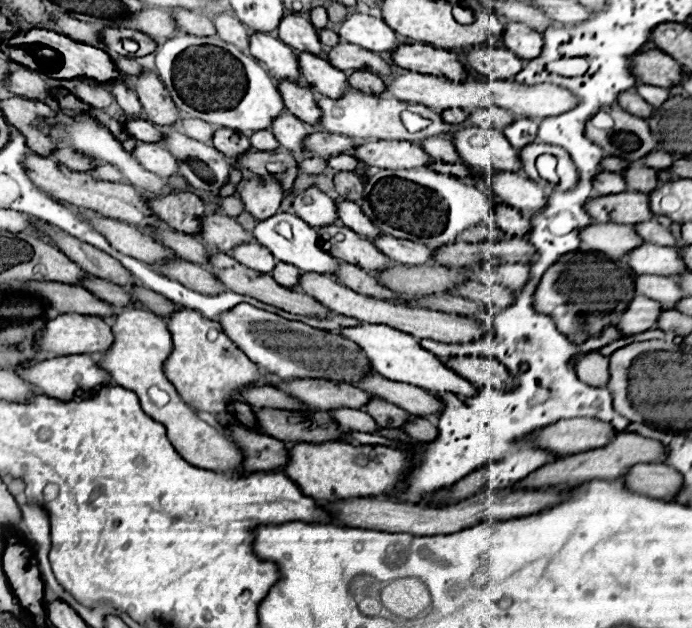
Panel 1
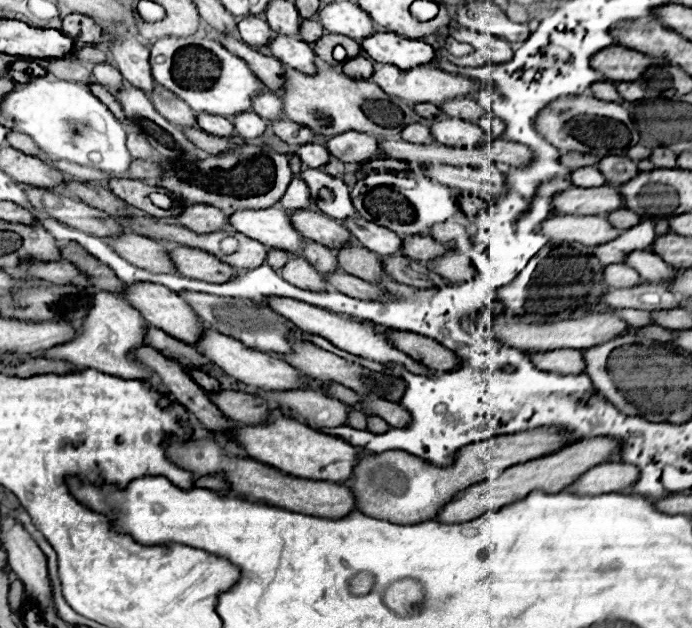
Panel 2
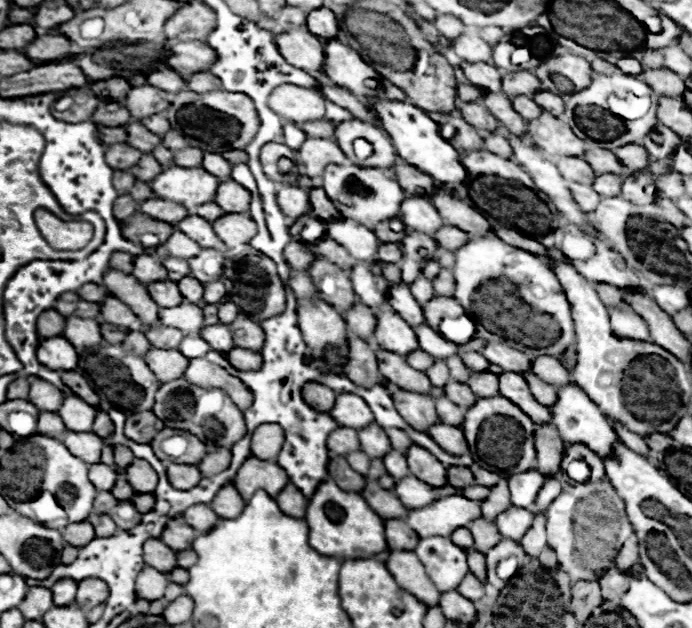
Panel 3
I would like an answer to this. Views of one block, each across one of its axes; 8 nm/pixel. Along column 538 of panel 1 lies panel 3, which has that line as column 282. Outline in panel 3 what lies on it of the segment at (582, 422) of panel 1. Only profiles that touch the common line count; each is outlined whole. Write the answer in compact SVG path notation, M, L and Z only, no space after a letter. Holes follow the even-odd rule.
M262 424L254 430L250 450L260 460L276 460L284 444L284 430L278 424Z

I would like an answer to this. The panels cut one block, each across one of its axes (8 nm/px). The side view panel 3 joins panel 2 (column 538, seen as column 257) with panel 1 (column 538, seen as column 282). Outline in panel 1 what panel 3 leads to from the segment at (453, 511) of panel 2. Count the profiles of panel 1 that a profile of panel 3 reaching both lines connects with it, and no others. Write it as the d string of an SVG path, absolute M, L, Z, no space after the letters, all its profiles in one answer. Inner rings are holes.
M620 432L604 448L594 448L588 452L570 454L570 456L564 456L564 458L548 464L548 466L538 468L534 474L530 474L520 484L516 484L516 488L540 488L540 486L554 486L554 484L568 484L568 482L580 484L586 480L616 480L616 478L622 478L622 474L626 474L626 470L630 466L636 466L638 462L664 462L666 454L668 454L668 450L658 440L650 440L650 438L644 438L638 434Z

